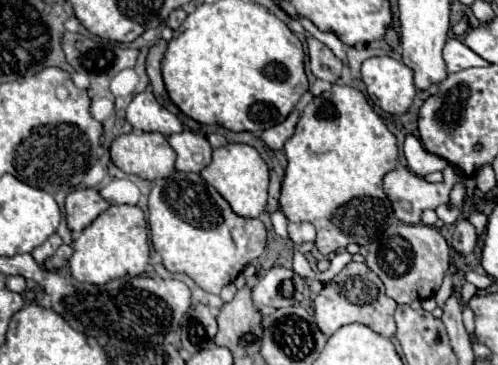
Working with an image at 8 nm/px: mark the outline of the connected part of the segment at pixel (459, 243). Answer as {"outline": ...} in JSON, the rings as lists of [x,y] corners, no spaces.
{"outline":[[[458,220],[452,246],[462,254],[470,254],[472,248],[476,246],[476,240],[478,240],[476,228],[470,224],[470,220]]]}

